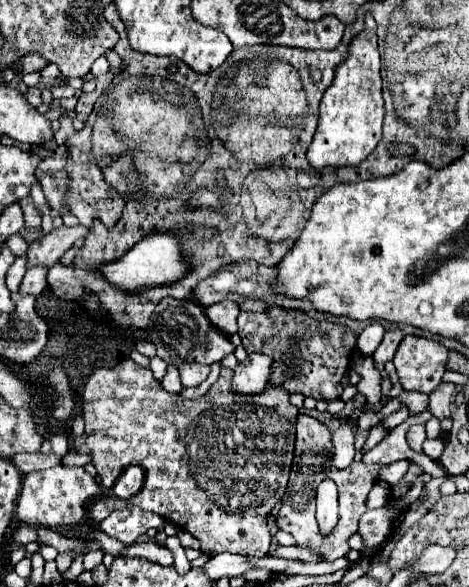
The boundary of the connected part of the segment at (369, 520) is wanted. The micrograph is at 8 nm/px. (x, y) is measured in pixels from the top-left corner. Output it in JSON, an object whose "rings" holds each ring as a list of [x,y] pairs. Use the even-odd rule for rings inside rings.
{"rings":[[[417,480],[414,486],[405,493],[405,497],[399,501],[395,499],[395,505],[383,505],[379,509],[369,509],[367,513],[363,513],[361,521],[359,521],[359,533],[363,535],[365,539],[365,547],[361,551],[361,561],[369,559],[369,555],[373,555],[377,549],[381,549],[381,545],[385,543],[387,535],[391,533],[391,521],[393,521],[393,515],[401,513],[409,501],[415,501],[420,496],[424,482]]]}

